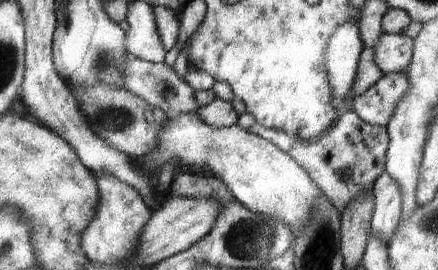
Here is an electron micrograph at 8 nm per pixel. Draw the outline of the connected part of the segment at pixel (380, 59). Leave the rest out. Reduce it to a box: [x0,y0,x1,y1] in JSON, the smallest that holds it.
[371,33,414,74]

